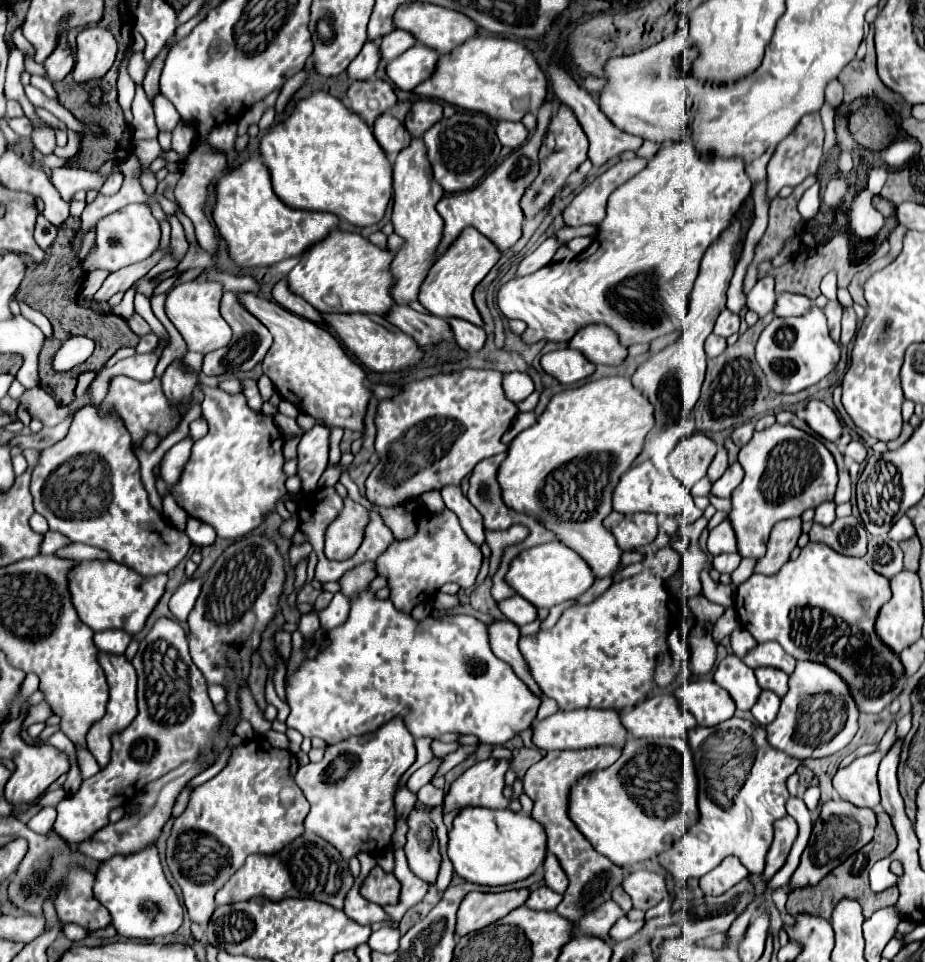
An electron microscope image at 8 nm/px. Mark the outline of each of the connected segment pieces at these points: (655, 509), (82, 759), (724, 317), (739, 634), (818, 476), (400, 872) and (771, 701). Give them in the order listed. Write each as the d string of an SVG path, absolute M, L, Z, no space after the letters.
M682 418L682 420L678 420L676 424L672 424L672 426L666 430L666 434L662 434L662 440L654 440L654 442L650 442L650 448L652 448L652 452L650 453L654 453L654 464L652 462L642 462L642 464L638 464L638 466L632 466L632 468L630 468L630 470L620 478L620 482L618 482L616 490L614 490L614 496L612 496L612 508L614 508L616 512L620 512L620 514L636 514L636 512L666 514L666 516L676 516L676 520L678 520L678 522L684 522L684 524L691 524L703 515L703 511L695 506L690 490L684 488L684 486L680 484L680 480L674 478L668 460L669 454L678 442L686 437L684 433L681 433L681 428L684 426L685 431L687 431L686 424L687 418Z
M76 748L76 752L78 752L78 764L80 764L80 774L82 774L82 778L84 778L84 780L86 780L86 778L92 778L92 776L100 770L100 766L96 764L96 760L90 756L88 750Z
M724 310L718 320L716 320L716 326L714 326L714 334L716 336L722 336L722 338L728 338L732 334L736 334L740 328L740 316L730 312L730 310Z
M736 628L734 632L732 632L732 636L730 636L730 642L732 642L732 650L734 650L734 654L738 654L738 656L746 656L752 648L756 648L756 640L754 640L754 636L750 634L750 632L746 632L744 628Z
M774 424L762 432L754 432L752 440L738 454L746 476L732 492L730 522L738 538L738 554L762 558L770 530L776 522L800 518L804 510L822 502L832 502L838 484L838 466L830 450L814 436L792 424Z
M396 850L394 852L396 856L396 868L394 868L394 876L400 880L402 884L402 890L400 890L400 900L398 904L394 906L386 906L384 910L394 918L394 920L400 920L404 916L404 912L412 906L412 904L418 904L426 892L430 890L432 884L424 884L424 880L420 880L418 876L414 876L406 864L406 856L404 856L404 850Z
M764 690L758 704L752 708L752 716L762 724L770 724L772 720L776 720L778 716L778 710L780 710L780 698L774 694L774 692L768 692Z

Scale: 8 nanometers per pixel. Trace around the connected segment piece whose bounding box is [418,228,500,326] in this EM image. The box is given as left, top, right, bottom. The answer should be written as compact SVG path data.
M468 228L460 234L460 240L448 250L440 260L430 268L426 280L420 286L418 302L434 316L440 318L460 318L466 322L472 322L476 326L484 326L484 320L474 304L472 292L474 288L484 280L484 276L494 268L494 264L500 260L500 250L480 232L474 228Z

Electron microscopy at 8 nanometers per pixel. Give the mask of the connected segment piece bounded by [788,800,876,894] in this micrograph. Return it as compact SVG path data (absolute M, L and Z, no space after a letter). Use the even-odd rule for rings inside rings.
M844 800L826 802L820 810L818 820L814 822L814 830L812 830L810 842L800 858L800 866L796 868L796 872L790 878L788 894L798 888L820 884L836 866L840 866L844 860L848 860L848 856L852 856L856 850L860 850L862 846L866 846L872 840L874 826L876 826L874 810L858 808Z

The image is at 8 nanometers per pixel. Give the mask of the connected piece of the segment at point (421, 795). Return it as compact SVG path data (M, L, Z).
M426 784L418 794L418 800L428 804L428 806L442 806L442 800L444 800L444 790L440 788L434 788L432 784Z

